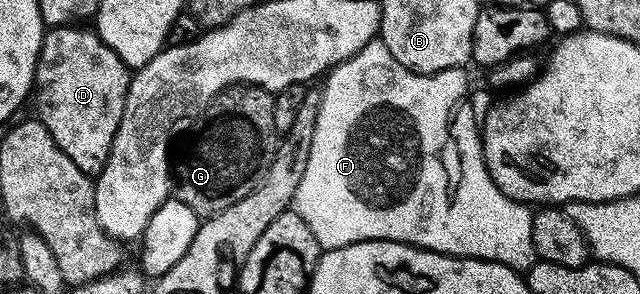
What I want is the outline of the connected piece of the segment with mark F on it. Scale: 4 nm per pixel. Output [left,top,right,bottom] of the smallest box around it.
[294,38,538,274]

